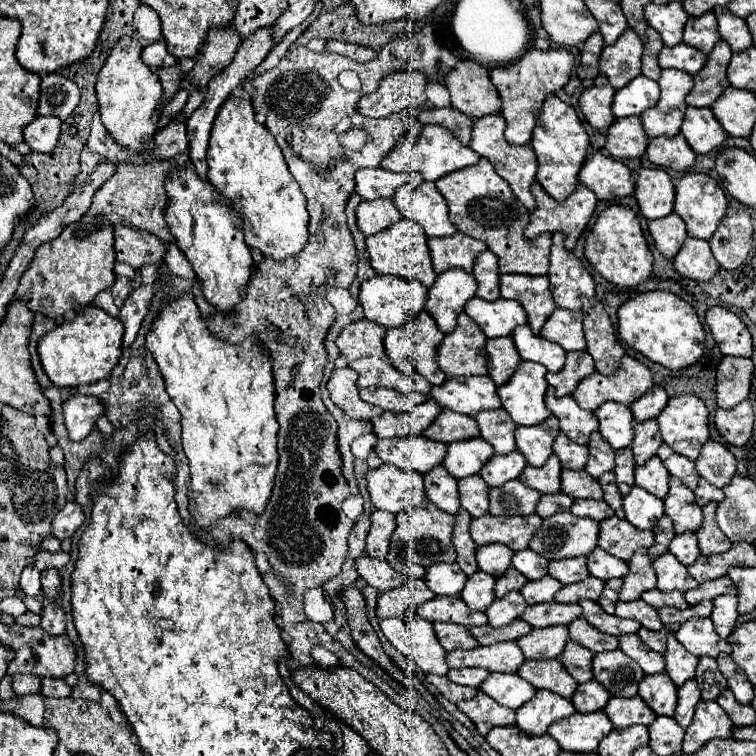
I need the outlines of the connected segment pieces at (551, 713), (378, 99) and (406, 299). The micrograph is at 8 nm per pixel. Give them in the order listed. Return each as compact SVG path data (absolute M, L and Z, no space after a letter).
M538 690L532 700L516 710L516 726L528 736L542 736L552 722L570 718L574 712L576 708L570 700L554 692Z
M392 72L382 78L376 92L358 102L358 112L370 118L386 118L404 108L418 108L426 102L428 78L422 72Z
M374 276L360 286L360 302L364 306L364 316L384 328L398 328L408 318L420 314L428 300L428 288L418 280L404 280L398 276Z

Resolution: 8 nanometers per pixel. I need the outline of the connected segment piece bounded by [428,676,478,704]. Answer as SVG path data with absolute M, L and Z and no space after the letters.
M428 676L428 682L434 684L442 696L450 702L460 702L460 700L472 700L478 692L478 688L466 688L466 686L458 686L454 682L450 682L446 676Z

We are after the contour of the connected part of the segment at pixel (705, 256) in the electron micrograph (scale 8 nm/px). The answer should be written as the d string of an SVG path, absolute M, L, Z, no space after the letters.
M688 238L672 262L674 262L674 268L684 278L698 280L698 282L712 280L720 270L710 250L710 244L706 240Z

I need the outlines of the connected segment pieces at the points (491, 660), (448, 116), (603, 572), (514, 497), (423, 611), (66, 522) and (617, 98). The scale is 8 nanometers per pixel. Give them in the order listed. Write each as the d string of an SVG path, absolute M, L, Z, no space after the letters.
M498 642L474 650L452 650L446 656L450 668L484 668L488 672L516 672L524 660L516 642Z
M432 108L432 110L422 110L418 114L418 120L422 124L438 124L448 128L454 136L460 138L462 144L468 146L470 138L472 138L472 118L468 118L466 114L454 110L454 108Z
M598 548L594 554L588 556L588 566L590 574L600 580L612 580L612 578L624 578L628 572L628 564L622 562L620 558L614 558L606 550Z
M510 480L504 486L490 488L492 516L530 516L536 512L540 492L524 486L520 480Z
M436 596L430 602L424 602L422 606L418 606L416 614L426 618L428 622L452 622L468 628L488 624L488 616L484 612L470 610L460 596L458 598Z
M66 502L66 506L54 518L54 536L64 540L84 524L84 510L78 502Z
M636 76L630 84L620 88L614 94L612 102L612 112L616 118L628 118L628 116L640 116L648 108L656 106L660 100L660 86L658 82L646 78L646 76Z

